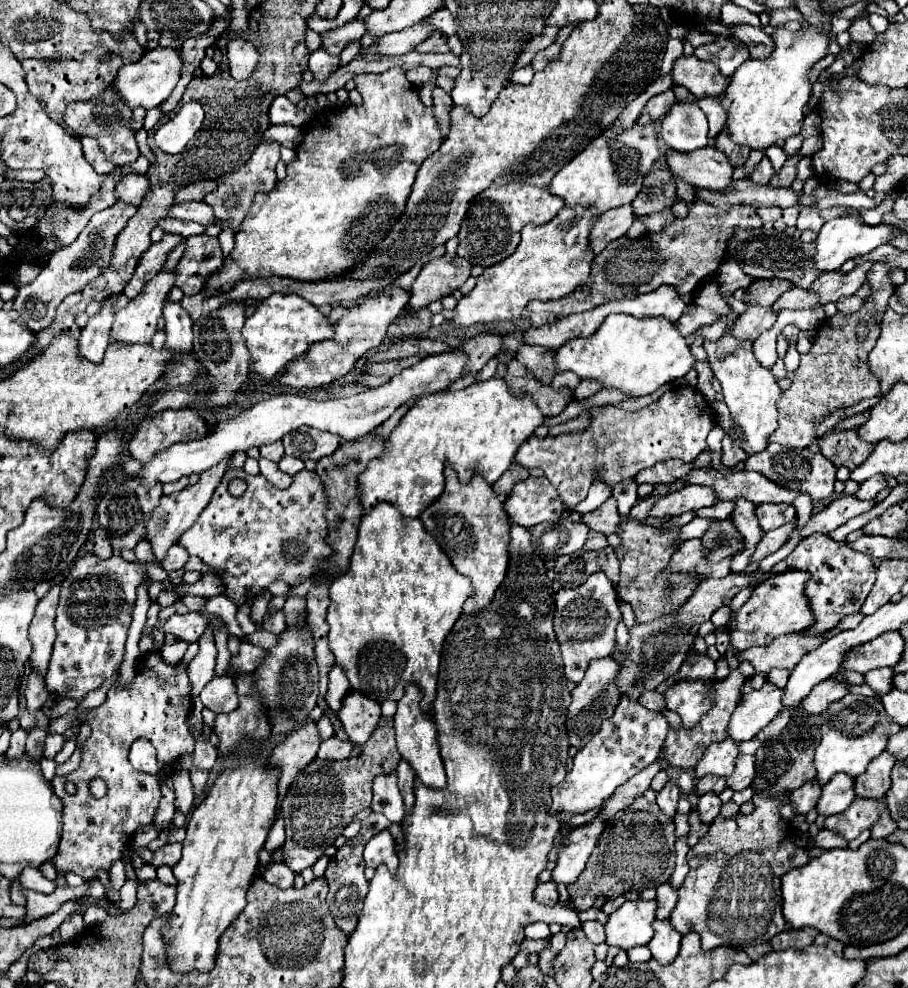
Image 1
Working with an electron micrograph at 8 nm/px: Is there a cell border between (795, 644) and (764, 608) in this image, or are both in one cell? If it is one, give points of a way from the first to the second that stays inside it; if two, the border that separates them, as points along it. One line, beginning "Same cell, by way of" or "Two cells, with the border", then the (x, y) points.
Two cells, with the border (732, 648), (736, 648), (738, 651), (745, 651), (754, 647), (762, 648), (764, 645), (769, 645), (776, 637), (804, 632)

